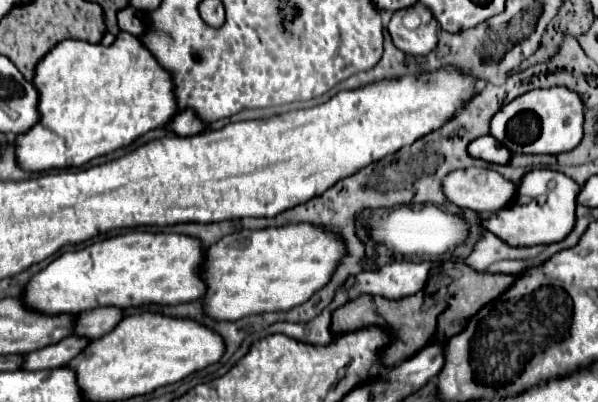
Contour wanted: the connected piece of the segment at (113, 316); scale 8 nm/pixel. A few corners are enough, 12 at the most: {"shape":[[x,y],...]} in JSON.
{"shape":[[98,307],[76,317],[72,333],[98,339],[110,333],[122,311]]}

